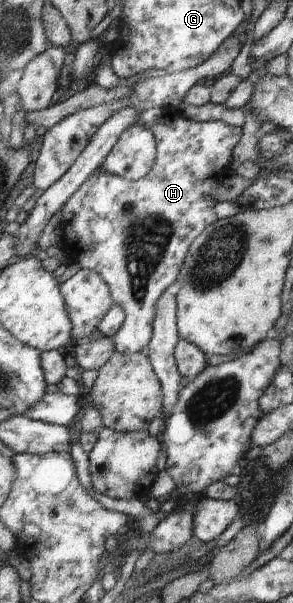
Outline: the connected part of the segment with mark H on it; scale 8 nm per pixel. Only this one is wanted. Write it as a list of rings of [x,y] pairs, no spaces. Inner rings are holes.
[[[156,107],[142,111],[139,116],[140,118],[134,125],[145,126],[147,129],[150,129],[157,138],[158,154],[157,162],[153,166],[153,171],[140,180],[131,181],[127,178],[119,177],[118,175],[108,172],[104,167],[98,168],[98,170],[94,171],[93,175],[86,180],[80,188],[78,188],[76,194],[62,207],[62,218],[59,223],[61,230],[64,233],[60,244],[61,250],[64,250],[65,248],[65,241],[75,242],[76,246],[80,247],[78,249],[76,260],[76,262],[80,264],[80,269],[90,269],[98,273],[109,284],[115,304],[120,305],[126,313],[122,328],[120,328],[112,338],[115,342],[115,350],[123,353],[140,352],[140,350],[144,350],[146,346],[149,346],[150,341],[153,339],[158,301],[161,299],[162,295],[166,294],[166,290],[178,280],[178,277],[181,275],[182,267],[185,266],[185,258],[189,255],[194,241],[204,232],[204,230],[206,230],[208,225],[214,224],[220,219],[214,212],[214,207],[219,203],[216,201],[216,198],[214,198],[214,194],[216,194],[216,190],[218,190],[218,186],[220,186],[221,179],[232,173],[232,170],[230,169],[230,164],[232,164],[230,155],[232,148],[238,146],[240,136],[242,136],[242,127],[234,127],[221,121],[196,122],[194,120],[188,120],[188,118],[184,118],[184,116],[180,114],[177,107]]]

